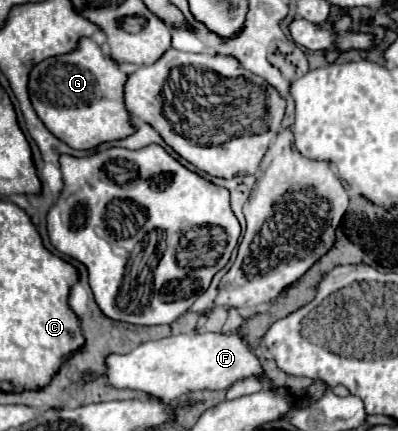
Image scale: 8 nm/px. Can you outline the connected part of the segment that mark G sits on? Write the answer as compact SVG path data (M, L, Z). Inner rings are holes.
M81 38L79 48L75 52L47 58L31 70L29 94L31 94L31 102L33 102L37 116L59 140L67 142L75 150L93 150L103 142L123 140L123 138L135 134L135 130L137 130L137 126L133 124L133 118L123 102L125 82L127 82L127 74L119 68L117 60L103 54L101 46L97 42L93 42L91 38Z

